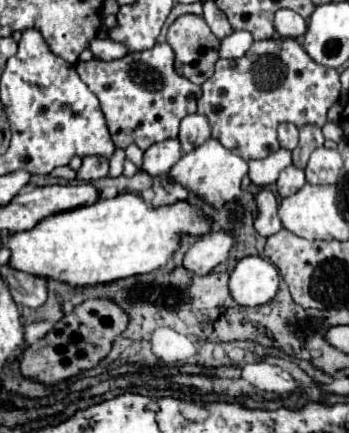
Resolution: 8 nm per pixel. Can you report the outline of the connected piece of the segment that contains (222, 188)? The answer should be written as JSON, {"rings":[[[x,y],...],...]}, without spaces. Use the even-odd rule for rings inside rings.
{"rings":[[[207,139],[203,145],[199,145],[197,149],[193,149],[191,153],[185,153],[169,171],[169,177],[173,181],[179,181],[183,187],[187,187],[189,191],[197,193],[201,199],[205,199],[207,203],[211,203],[213,207],[221,207],[227,201],[233,201],[235,197],[239,197],[242,188],[241,203],[245,210],[250,211],[254,217],[257,216],[257,208],[253,201],[253,192],[241,186],[241,179],[247,173],[247,161],[239,155],[235,155],[233,151],[225,149],[217,139]]]}

